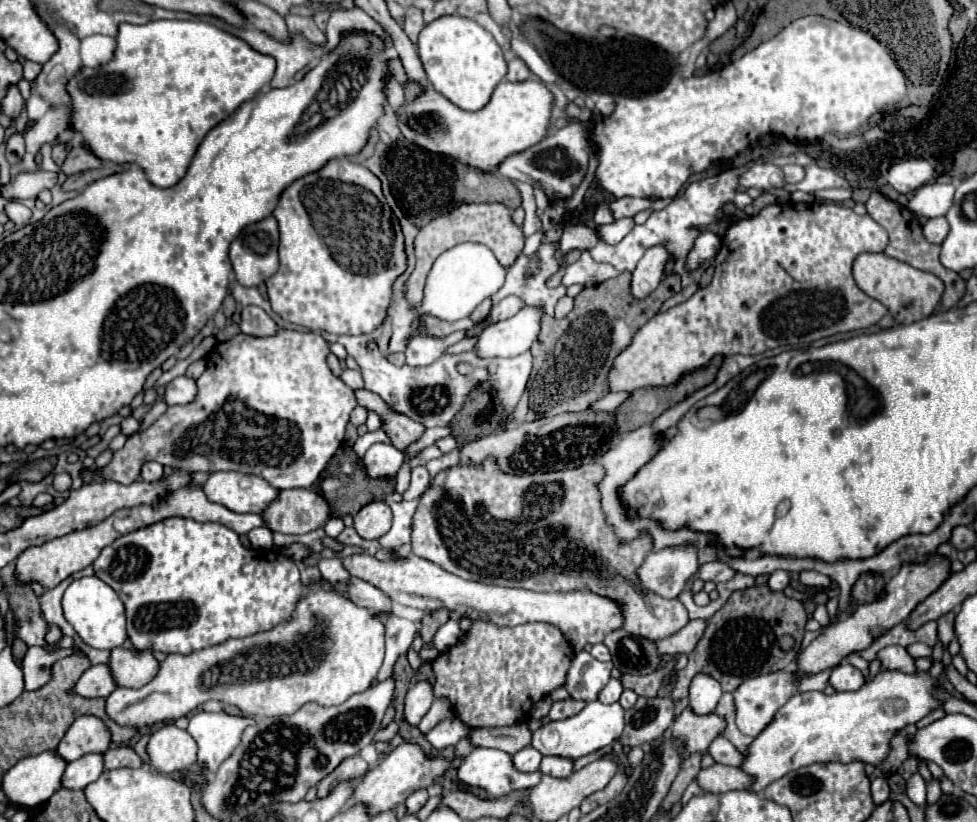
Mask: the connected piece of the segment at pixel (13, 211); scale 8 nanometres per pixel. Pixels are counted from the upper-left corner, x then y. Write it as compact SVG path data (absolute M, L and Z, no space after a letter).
M10 200L10 202L4 206L4 212L6 212L6 216L16 224L16 228L22 228L24 224L28 224L28 222L30 222L30 216L32 216L30 208L24 206L20 200Z

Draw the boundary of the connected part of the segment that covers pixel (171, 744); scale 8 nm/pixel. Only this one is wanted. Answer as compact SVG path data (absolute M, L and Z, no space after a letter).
M166 724L156 730L148 742L148 756L156 772L168 774L176 770L188 770L196 764L198 744L176 724Z

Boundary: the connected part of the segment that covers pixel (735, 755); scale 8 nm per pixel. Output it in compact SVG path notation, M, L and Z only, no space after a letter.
M718 736L718 738L710 744L708 752L710 752L710 756L712 756L716 762L726 764L726 766L742 766L742 762L744 762L744 758L746 758L742 752L736 750L736 746L734 746L730 740L726 740L726 738L722 738L722 736Z

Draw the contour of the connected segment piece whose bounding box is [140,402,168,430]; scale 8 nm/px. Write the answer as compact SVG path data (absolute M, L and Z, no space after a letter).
M156 402L156 404L150 408L150 412L144 416L144 422L142 422L142 428L140 428L140 430L148 428L150 424L154 424L154 422L156 422L164 412L166 412L166 408L168 408L168 406L166 406L164 402Z

